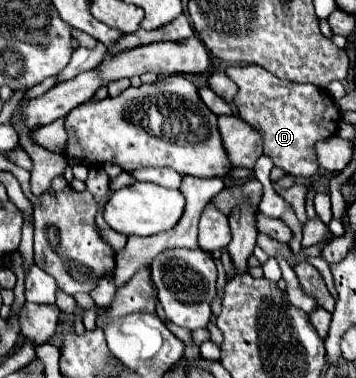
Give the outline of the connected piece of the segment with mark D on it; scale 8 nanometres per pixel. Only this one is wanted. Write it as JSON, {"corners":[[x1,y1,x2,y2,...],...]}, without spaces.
{"corners":[[234,65,226,69,226,75,238,85,234,105,240,117,262,135,264,155,292,177,312,177,318,171,314,143,338,131,340,111,330,95,316,85,276,79,260,65]]}

